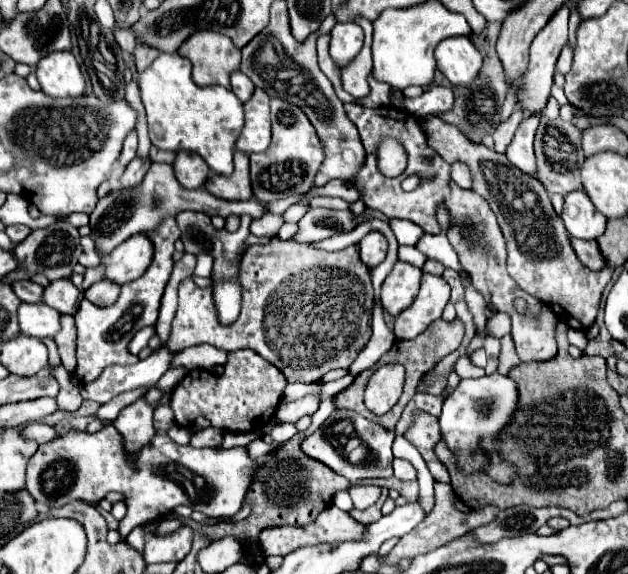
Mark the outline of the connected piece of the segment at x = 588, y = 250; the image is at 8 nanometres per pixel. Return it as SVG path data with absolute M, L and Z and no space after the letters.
M569 235L569 241L571 241L571 247L575 249L575 255L579 257L579 261L585 267L589 267L593 271L599 271L599 269L605 267L605 259L597 249L597 241L579 241L571 235Z

